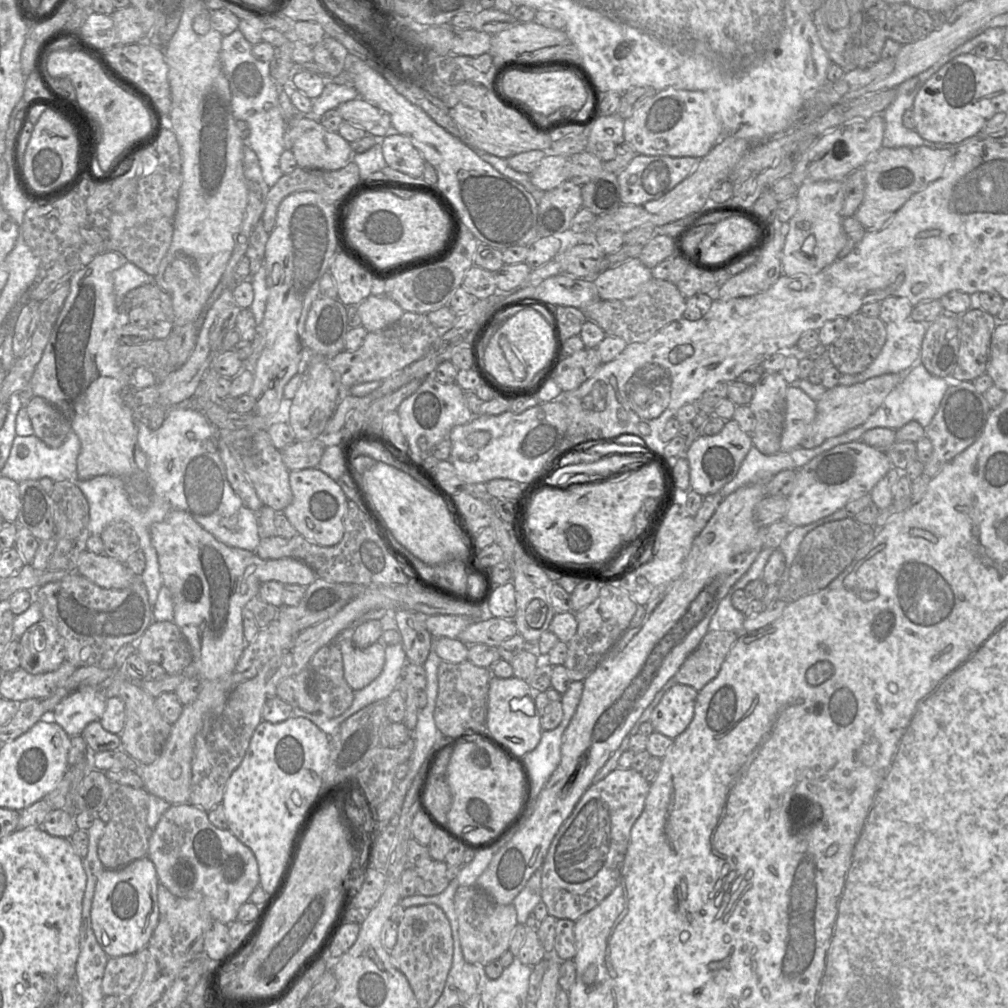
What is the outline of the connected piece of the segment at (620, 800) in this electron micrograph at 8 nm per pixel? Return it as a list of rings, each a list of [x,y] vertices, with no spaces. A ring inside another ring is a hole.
[[[616,768],[604,779],[592,783],[571,815],[560,827],[542,864],[542,901],[548,914],[557,919],[576,921],[604,900],[617,886],[630,842],[633,825],[644,810],[650,784],[632,768]]]

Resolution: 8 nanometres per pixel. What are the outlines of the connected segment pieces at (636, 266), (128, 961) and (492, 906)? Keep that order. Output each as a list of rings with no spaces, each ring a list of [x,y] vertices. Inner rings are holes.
[[[632,258],[600,272],[593,283],[601,300],[614,301],[635,296],[652,278],[651,269]]]
[[[146,947],[132,954],[109,957],[101,984],[104,996],[130,998],[143,977],[147,958]]]
[[[468,885],[457,889],[454,908],[458,919],[460,946],[467,963],[485,967],[499,959],[509,949],[513,930],[518,924],[513,904],[498,904],[477,885]]]

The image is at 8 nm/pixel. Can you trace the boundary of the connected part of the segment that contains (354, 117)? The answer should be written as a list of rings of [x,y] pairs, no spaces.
[[[361,97],[340,104],[337,110],[344,122],[363,128],[366,134],[385,137],[392,133],[388,115]]]

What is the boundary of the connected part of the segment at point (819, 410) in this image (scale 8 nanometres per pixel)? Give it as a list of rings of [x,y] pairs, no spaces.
[[[883,374],[853,385],[837,385],[832,389],[827,389],[816,402],[816,417],[809,432],[800,443],[800,447],[804,449],[815,448],[827,439],[842,435],[862,425],[899,384],[903,375]]]

